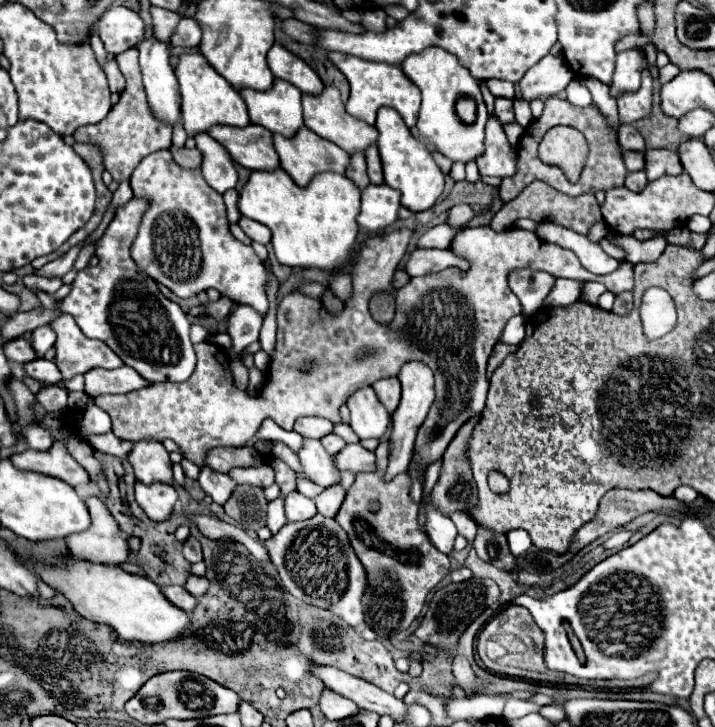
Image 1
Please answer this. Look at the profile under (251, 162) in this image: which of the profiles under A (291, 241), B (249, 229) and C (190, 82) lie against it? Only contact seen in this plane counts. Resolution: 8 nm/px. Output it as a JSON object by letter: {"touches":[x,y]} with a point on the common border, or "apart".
{"A":{"touches":[265,170]},"B":"apart","C":{"touches":[228,126]}}

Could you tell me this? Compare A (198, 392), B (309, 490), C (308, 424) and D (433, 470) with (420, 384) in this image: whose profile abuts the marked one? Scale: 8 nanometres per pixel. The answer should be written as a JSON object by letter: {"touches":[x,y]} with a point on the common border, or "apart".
{"A":{"touches":[423,363]},"B":"apart","C":"apart","D":"apart"}

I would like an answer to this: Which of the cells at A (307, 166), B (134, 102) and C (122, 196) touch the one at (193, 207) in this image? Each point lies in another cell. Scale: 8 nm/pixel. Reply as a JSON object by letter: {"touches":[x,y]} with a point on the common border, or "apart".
{"A":"apart","B":{"touches":[144,157]},"C":{"touches":[131,188]}}

